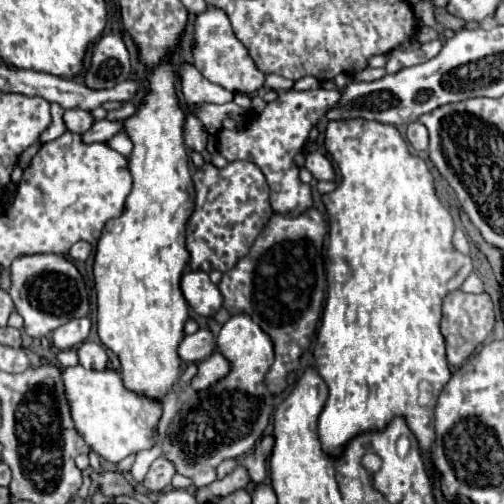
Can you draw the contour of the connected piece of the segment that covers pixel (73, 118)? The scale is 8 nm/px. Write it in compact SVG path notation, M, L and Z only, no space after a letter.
M70 109L64 113L64 123L72 133L86 133L94 125L94 117L84 109Z

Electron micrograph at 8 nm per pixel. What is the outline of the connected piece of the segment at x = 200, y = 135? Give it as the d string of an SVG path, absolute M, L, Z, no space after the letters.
M188 113L186 121L184 121L184 139L186 139L186 145L192 147L194 151L204 151L206 149L208 133L206 133L202 121L196 119L192 113Z

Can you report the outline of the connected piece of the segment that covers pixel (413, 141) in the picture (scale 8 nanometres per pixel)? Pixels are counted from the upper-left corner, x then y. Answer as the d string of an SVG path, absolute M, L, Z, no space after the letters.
M416 121L416 123L410 123L410 125L408 125L406 139L407 142L411 145L411 148L416 149L418 152L423 152L428 149L428 129L426 129L426 127L424 127L420 121Z

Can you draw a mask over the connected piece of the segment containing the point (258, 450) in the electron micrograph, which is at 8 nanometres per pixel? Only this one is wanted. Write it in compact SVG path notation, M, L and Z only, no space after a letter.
M266 433L258 441L254 451L246 459L242 459L244 465L248 467L248 473L250 473L254 483L262 483L264 481L264 477L266 477L266 459L268 459L272 447L274 447L274 437L272 437L272 433Z

